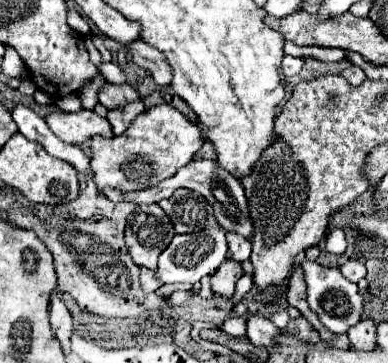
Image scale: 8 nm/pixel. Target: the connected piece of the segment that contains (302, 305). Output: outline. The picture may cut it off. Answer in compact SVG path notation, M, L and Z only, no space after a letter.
M296 263L293 267L293 273L289 278L289 288L287 292L287 300L292 307L295 307L300 311L301 314L305 316L305 318L313 325L317 331L319 331L319 335L321 335L321 339L323 341L327 341L327 343L331 343L337 335L335 333L331 333L325 325L319 321L319 318L315 313L313 313L306 299L306 285L303 279L303 271L298 263Z

